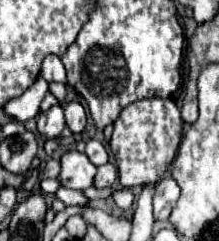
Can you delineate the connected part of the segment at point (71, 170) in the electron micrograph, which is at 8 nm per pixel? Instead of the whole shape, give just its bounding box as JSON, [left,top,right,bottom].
[60,150,96,190]

